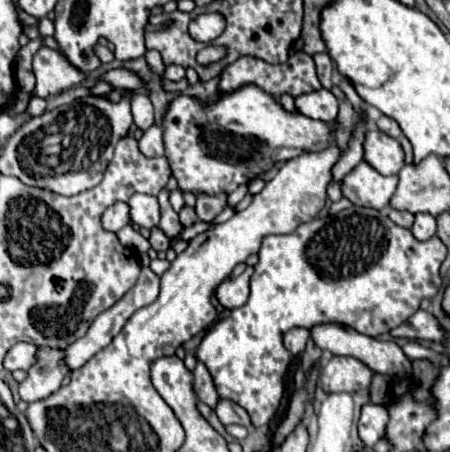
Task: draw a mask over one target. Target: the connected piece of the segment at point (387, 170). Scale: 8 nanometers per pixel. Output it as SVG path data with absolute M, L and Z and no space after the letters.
M376 127L366 135L364 159L382 175L398 175L404 167L404 151L400 143Z

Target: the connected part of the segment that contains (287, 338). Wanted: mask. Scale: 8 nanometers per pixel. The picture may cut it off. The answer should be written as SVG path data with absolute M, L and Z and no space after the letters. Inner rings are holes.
M294 327L290 329L288 333L284 333L284 347L294 355L298 357L302 351L304 351L304 345L310 337L310 331L308 329L302 329L302 327Z

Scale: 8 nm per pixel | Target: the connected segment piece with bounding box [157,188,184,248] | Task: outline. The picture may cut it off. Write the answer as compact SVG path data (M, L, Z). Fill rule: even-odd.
M164 188L158 194L158 202L161 210L161 218L160 218L160 229L170 237L171 247L180 239L180 233L182 233L182 223L180 223L180 219L178 219L178 213L172 209L172 206L169 202L170 192Z

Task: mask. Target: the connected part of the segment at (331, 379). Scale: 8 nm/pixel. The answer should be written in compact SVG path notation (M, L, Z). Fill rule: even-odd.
M334 355L326 363L326 367L322 367L318 383L326 393L354 393L360 389L368 389L372 377L374 373L362 361L354 357Z

